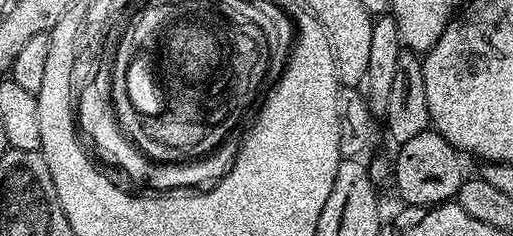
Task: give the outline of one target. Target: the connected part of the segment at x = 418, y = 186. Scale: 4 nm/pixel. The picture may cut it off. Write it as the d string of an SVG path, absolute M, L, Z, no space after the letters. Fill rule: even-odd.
M437 130L419 132L407 143L398 146L394 158L394 186L405 205L431 206L452 200L465 179L461 167L462 158L449 141L443 139Z

